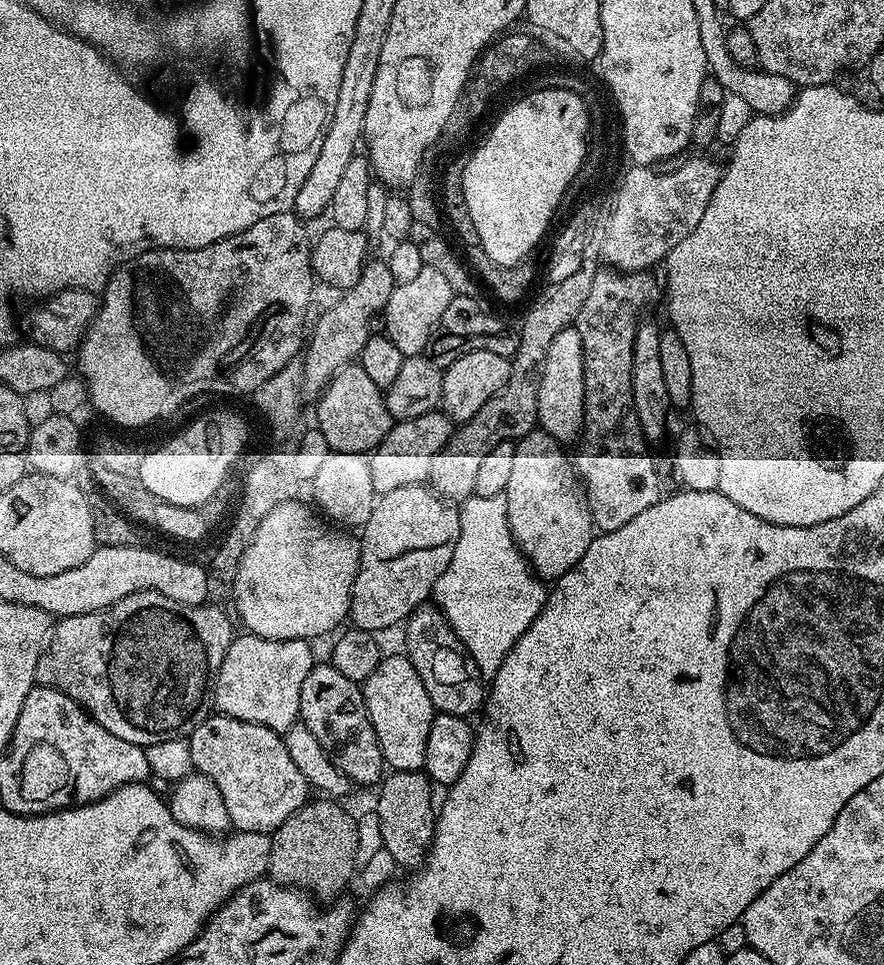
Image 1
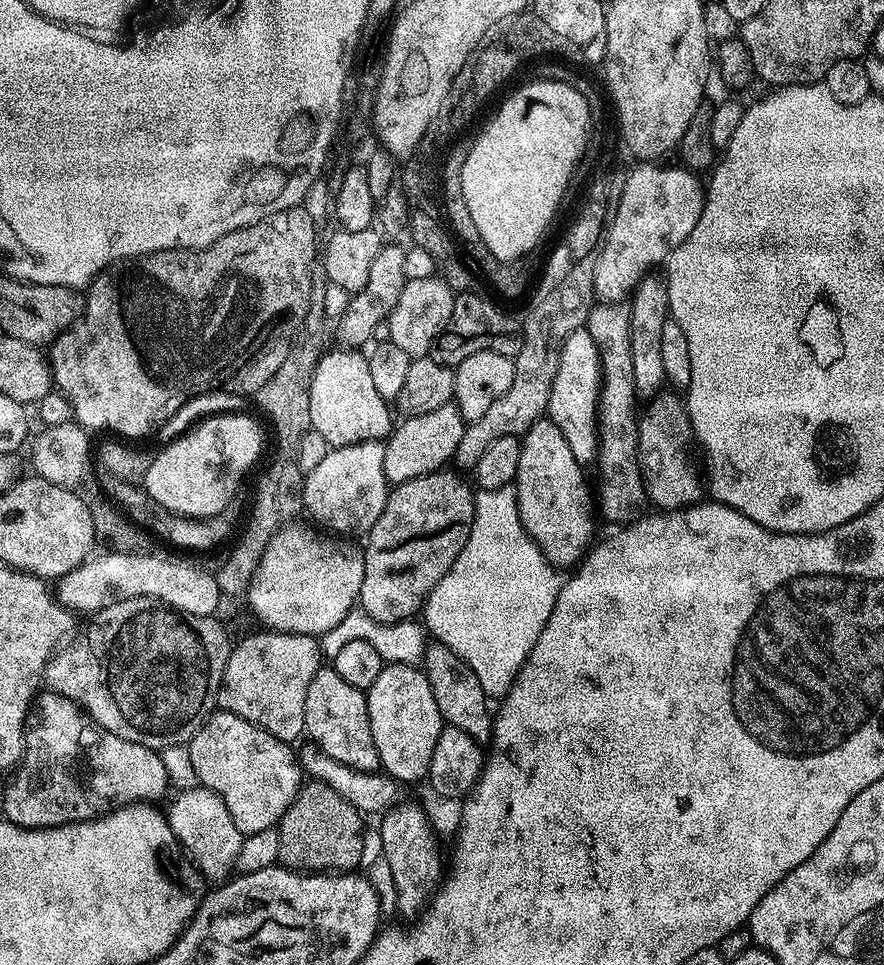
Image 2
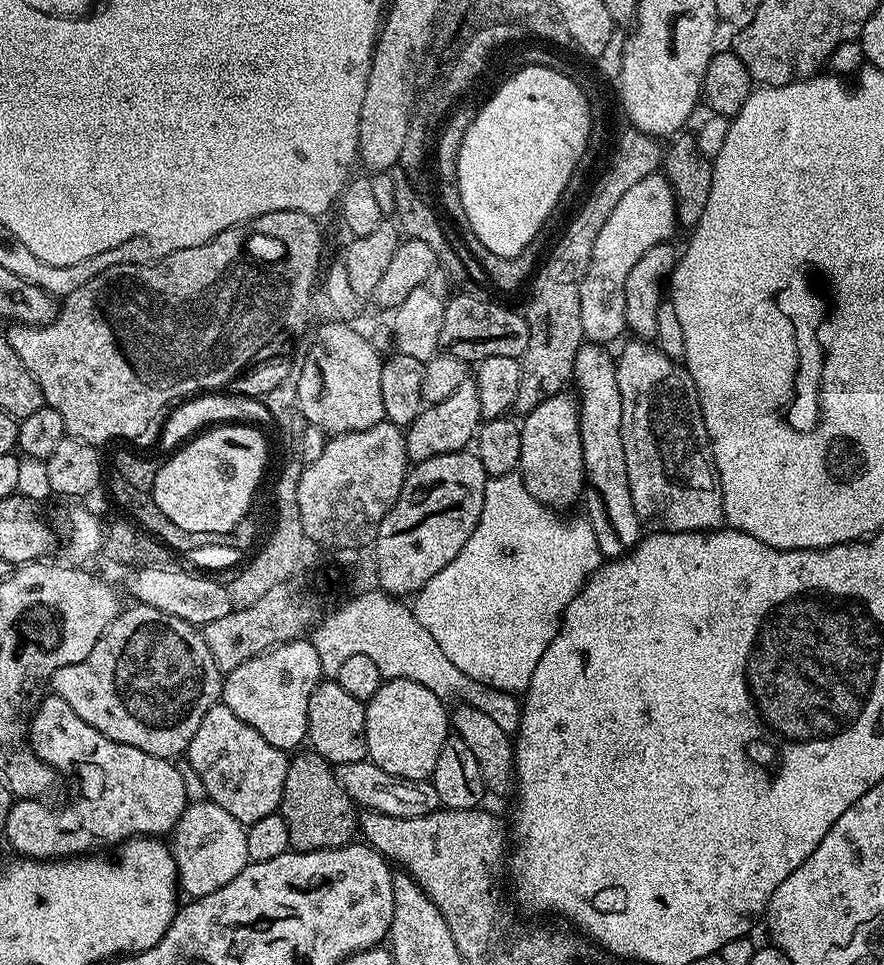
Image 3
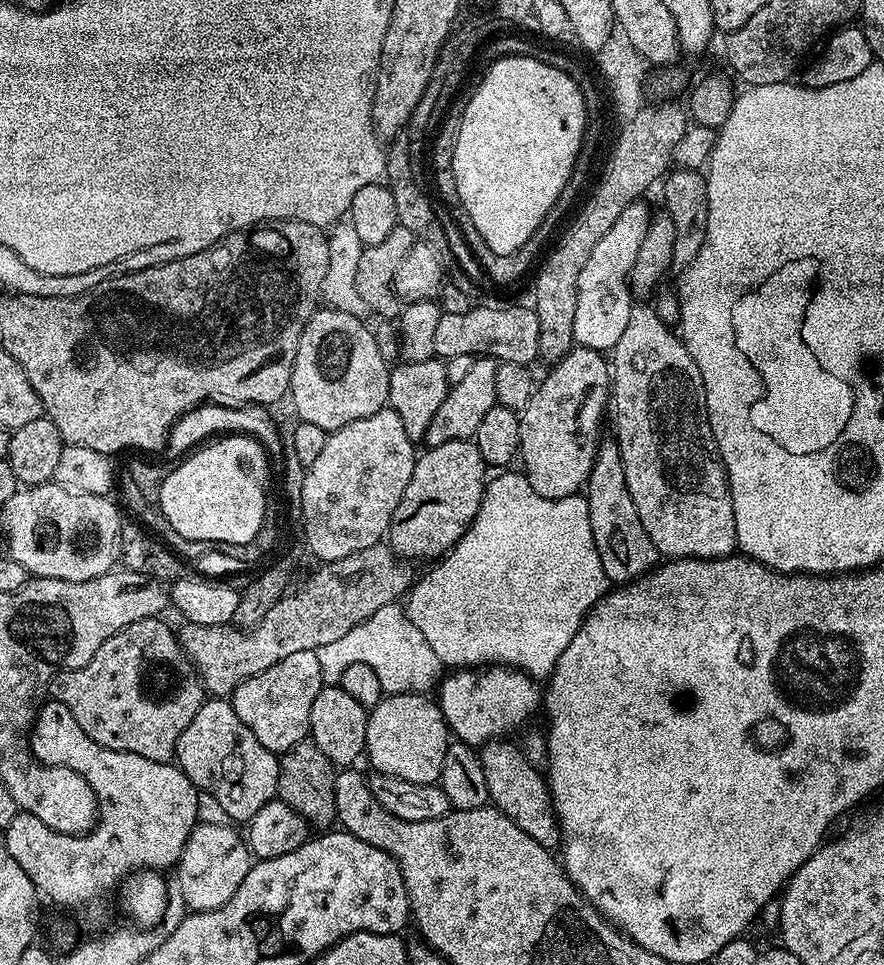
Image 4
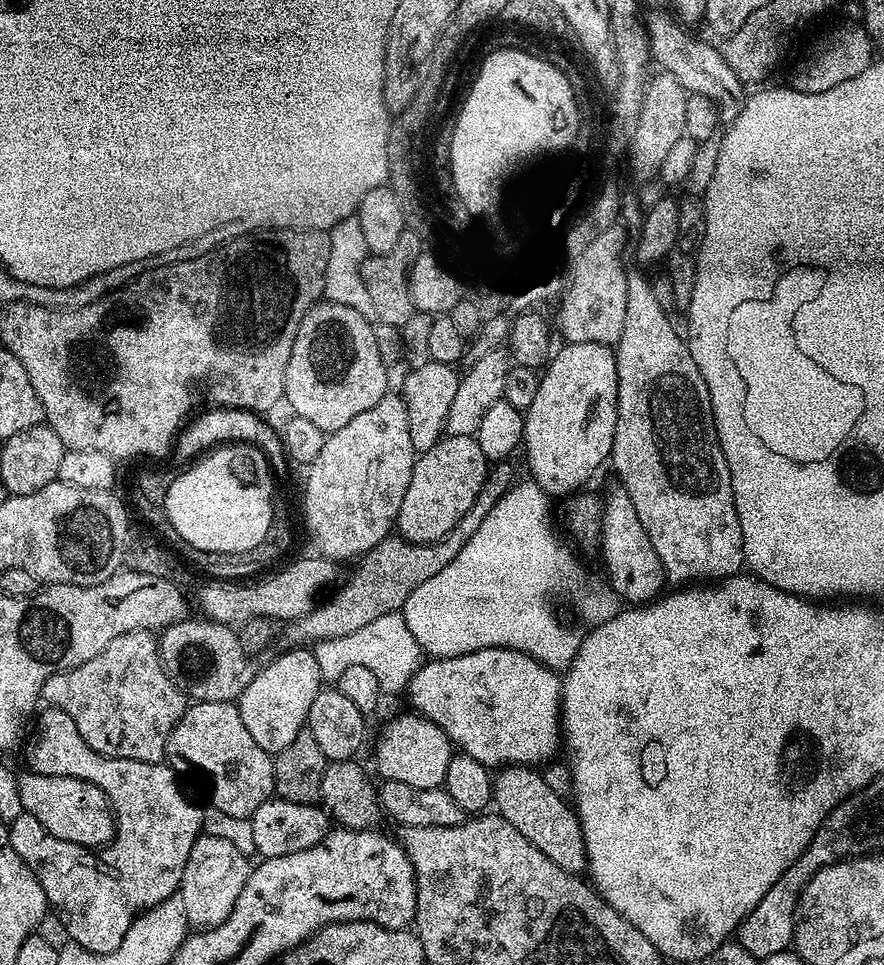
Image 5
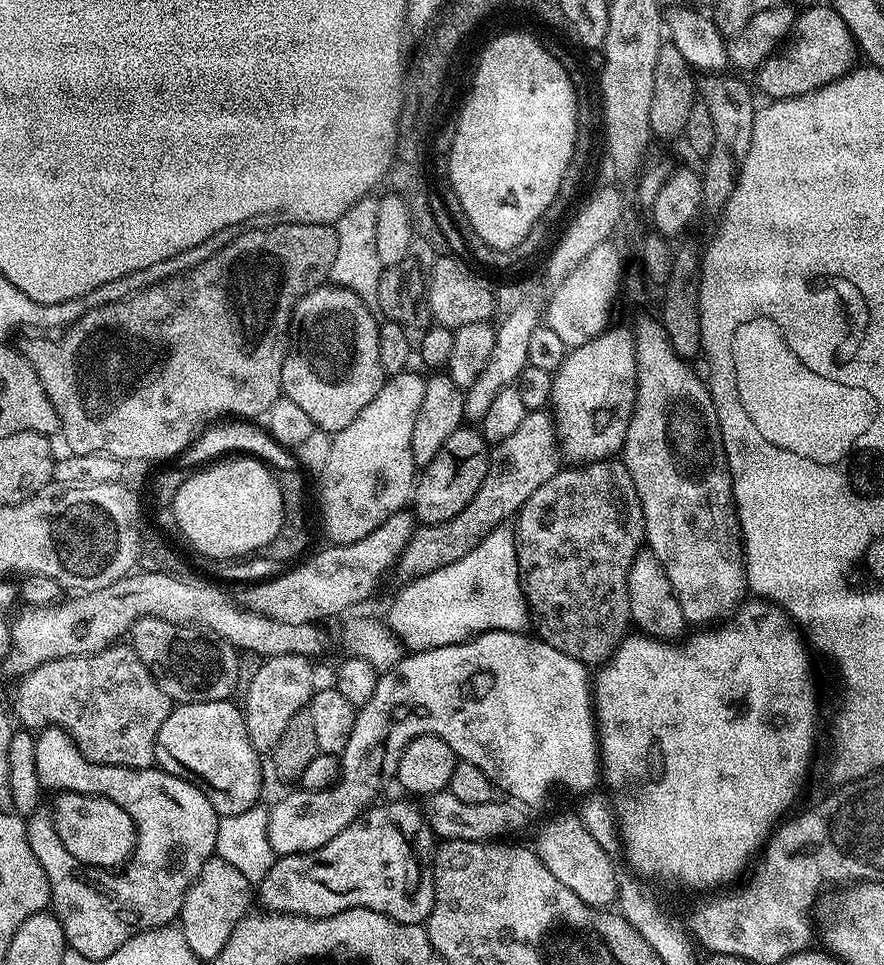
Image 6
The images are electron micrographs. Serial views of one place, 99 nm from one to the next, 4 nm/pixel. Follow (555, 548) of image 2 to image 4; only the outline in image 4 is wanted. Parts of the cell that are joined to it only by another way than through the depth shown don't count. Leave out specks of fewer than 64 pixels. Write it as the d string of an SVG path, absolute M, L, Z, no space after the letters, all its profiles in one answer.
M572 347L565 356L551 365L548 377L537 383L528 405L524 407L520 417L520 455L519 463L522 471L542 494L542 498L566 498L577 495L587 485L588 476L596 461L596 451L602 443L600 436L600 423L604 420L604 411L607 413L610 408L610 364L601 353L582 348Z

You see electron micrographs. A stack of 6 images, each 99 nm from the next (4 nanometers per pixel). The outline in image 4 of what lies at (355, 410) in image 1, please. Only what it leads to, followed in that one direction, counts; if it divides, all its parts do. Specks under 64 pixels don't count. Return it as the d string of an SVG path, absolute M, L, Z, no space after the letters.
M320 306L306 322L302 330L302 338L298 342L290 398L294 402L296 414L300 420L314 422L314 426L322 426L322 430L329 434L350 422L370 418L370 414L382 410L388 402L390 366L378 351L375 331L371 327L367 328L364 323L361 317L354 314L342 314L342 310Z

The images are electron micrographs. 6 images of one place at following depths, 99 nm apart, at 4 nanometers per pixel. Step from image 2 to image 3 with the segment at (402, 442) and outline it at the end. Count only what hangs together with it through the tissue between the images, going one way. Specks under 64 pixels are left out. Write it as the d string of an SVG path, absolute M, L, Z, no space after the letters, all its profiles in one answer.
M472 378L464 380L462 386L458 386L458 390L450 394L450 398L437 404L428 404L404 432L404 445L409 461L419 462L438 458L438 454L465 451L473 443L476 433L480 431L481 410L482 402L478 402L478 386Z

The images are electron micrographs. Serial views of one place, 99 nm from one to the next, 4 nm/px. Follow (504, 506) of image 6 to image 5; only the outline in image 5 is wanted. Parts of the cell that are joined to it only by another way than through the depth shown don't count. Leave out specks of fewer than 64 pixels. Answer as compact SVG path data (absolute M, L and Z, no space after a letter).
M500 462L489 471L484 480L482 490L474 502L474 506L462 519L438 542L433 544L411 544L410 541L401 538L396 534L389 536L378 546L374 546L369 552L364 553L355 561L352 573L348 576L348 581L329 598L328 601L317 603L306 614L302 614L296 620L287 621L284 636L292 646L315 646L321 640L342 638L343 635L352 634L356 630L367 626L376 618L389 615L392 612L399 613L404 607L406 598L422 586L422 582L434 578L438 570L450 566L454 558L458 558L458 550L470 542L474 530L482 526L482 518L494 510L494 506L513 487L511 463Z

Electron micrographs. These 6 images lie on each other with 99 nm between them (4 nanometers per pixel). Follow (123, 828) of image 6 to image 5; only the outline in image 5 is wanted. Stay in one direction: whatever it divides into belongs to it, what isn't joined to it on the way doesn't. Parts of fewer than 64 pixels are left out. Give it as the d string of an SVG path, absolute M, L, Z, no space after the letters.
M31 770L18 775L18 794L22 794L25 813L37 820L42 827L50 830L54 838L74 842L83 848L99 848L112 841L116 834L116 818L112 814L112 804L90 782L69 776L47 776Z

